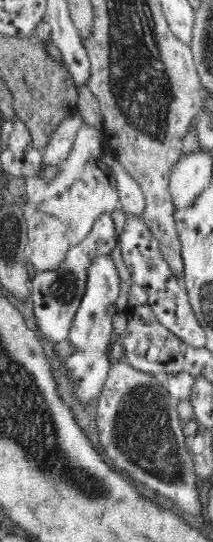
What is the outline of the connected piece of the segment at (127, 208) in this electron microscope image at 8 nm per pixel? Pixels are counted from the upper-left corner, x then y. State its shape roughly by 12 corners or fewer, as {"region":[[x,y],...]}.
{"region":[[114,154],[102,160],[115,176],[120,208],[142,215],[146,201],[136,179]]}

